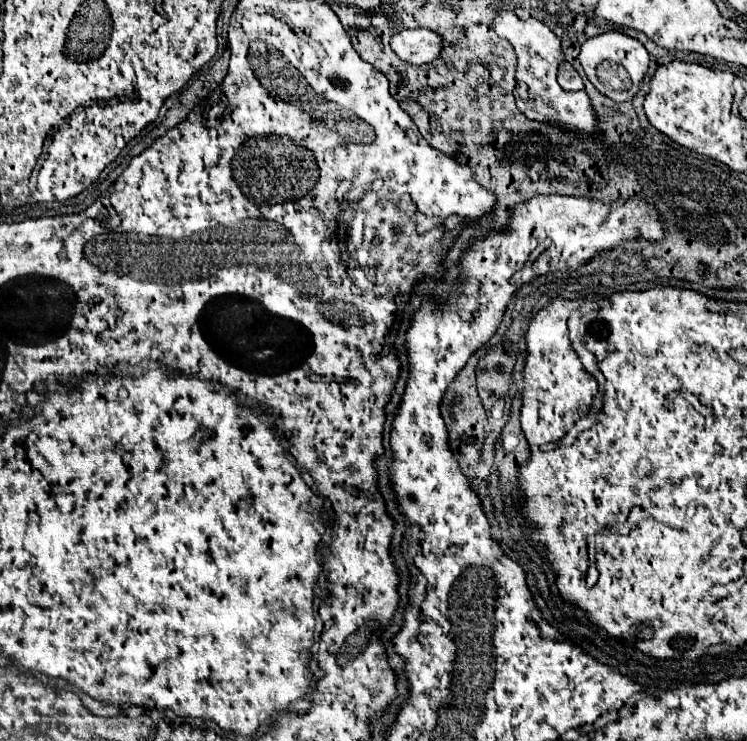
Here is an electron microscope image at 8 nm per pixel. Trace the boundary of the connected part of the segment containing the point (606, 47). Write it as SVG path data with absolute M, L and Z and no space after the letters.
M606 31L606 33L600 33L592 39L588 39L582 49L580 49L580 63L582 63L582 69L586 73L586 77L590 79L590 83L606 97L610 97L612 101L628 101L636 95L638 87L640 87L640 81L644 79L646 75L646 69L648 69L648 51L644 49L644 45L634 39L634 37L628 37L620 31Z

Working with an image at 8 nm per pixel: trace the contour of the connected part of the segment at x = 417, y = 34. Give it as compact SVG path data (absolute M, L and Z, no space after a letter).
M406 29L392 37L390 41L392 49L402 61L408 61L412 65L430 63L440 53L440 37L426 29Z

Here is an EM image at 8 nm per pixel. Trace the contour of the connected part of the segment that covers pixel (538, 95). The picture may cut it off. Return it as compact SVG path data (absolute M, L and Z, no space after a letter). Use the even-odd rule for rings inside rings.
M498 11L492 19L494 33L516 49L518 69L516 69L516 105L520 111L538 121L556 121L558 125L574 125L578 131L592 131L596 127L596 115L590 105L586 91L568 93L556 83L556 69L564 61L558 37L538 19L522 21L514 11Z

